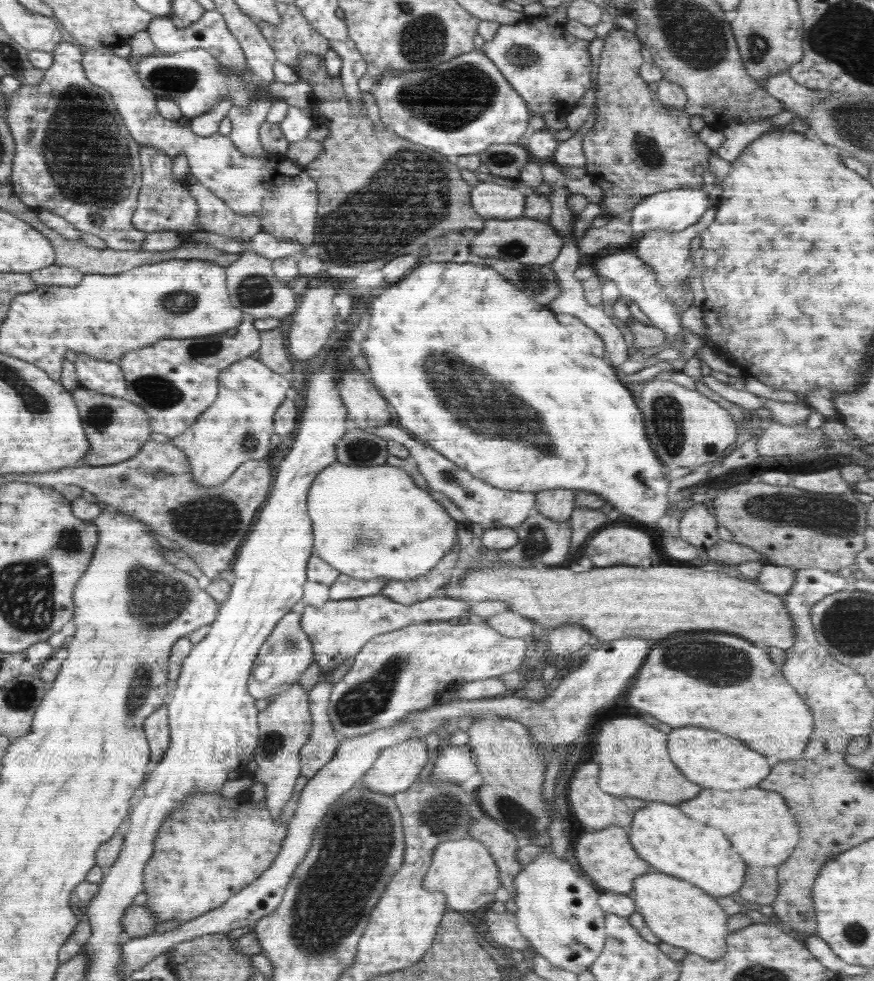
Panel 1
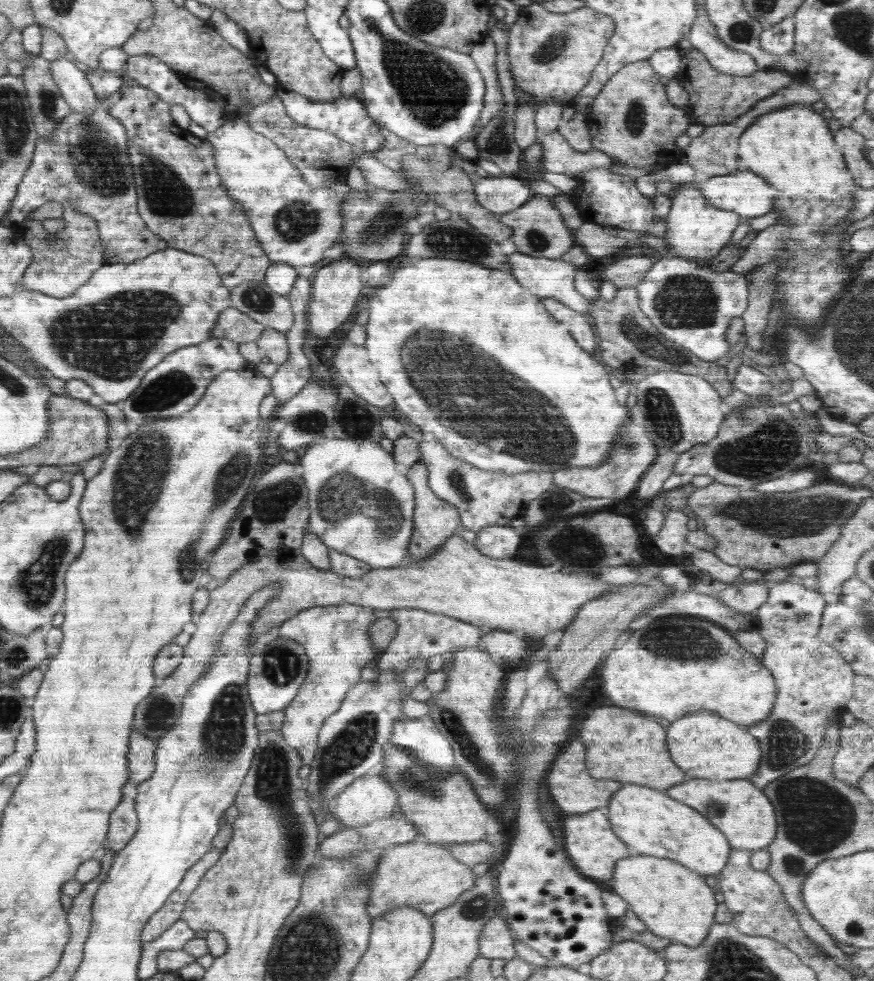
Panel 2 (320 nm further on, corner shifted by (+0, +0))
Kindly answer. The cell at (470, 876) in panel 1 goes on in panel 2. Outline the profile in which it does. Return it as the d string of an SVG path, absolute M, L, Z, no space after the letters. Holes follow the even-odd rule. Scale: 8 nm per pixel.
M423 839L381 850L381 857L376 874L369 880L371 887L366 910L372 921L399 906L411 906L431 917L454 904L477 879L476 868L458 862L440 843L432 844Z

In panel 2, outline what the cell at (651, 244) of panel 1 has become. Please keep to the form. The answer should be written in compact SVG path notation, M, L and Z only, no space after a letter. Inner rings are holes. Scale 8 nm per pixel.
M696 182L683 185L672 194L671 207L666 218L667 231L663 239L669 250L668 255L708 263L706 260L718 256L724 244L730 241L732 233L741 224L742 217L706 202L699 188L692 185L696 185Z

